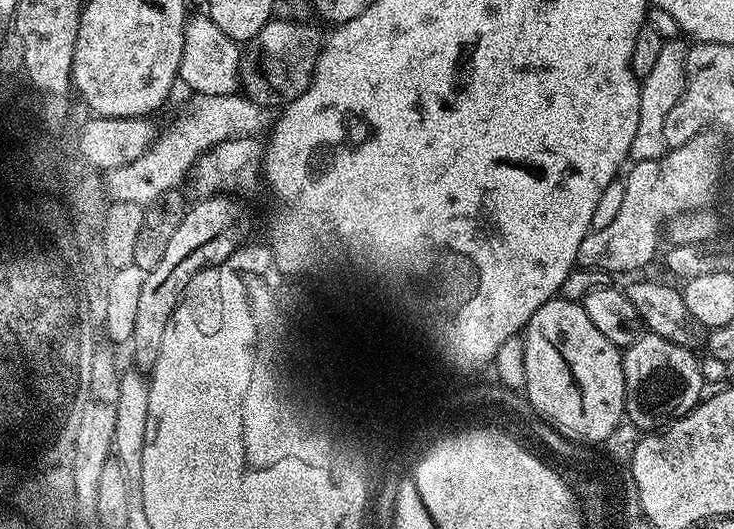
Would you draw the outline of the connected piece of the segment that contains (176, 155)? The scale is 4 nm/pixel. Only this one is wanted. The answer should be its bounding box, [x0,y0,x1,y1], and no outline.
[104,94,274,206]

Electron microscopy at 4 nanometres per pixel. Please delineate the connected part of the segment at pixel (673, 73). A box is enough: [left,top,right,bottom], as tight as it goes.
[630,38,689,162]

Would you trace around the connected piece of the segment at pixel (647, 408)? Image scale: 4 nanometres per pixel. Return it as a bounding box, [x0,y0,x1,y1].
[623,334,706,434]

